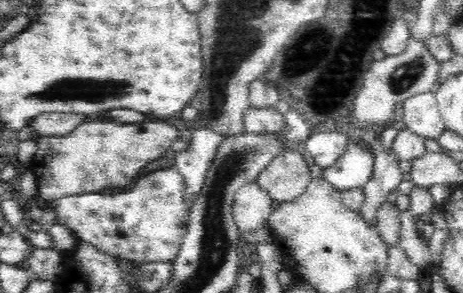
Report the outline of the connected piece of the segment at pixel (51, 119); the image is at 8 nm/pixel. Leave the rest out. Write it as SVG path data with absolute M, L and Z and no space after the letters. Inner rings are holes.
M45 112L35 116L29 126L33 128L33 136L67 136L71 134L77 126L81 126L89 118L85 114Z

